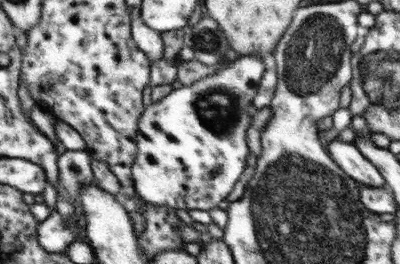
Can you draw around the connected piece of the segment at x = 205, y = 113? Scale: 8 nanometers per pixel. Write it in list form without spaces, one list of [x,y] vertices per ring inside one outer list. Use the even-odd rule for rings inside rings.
[[[255,55],[241,56],[196,83],[173,89],[161,101],[151,104],[141,116],[136,164],[132,165],[134,190],[140,200],[178,210],[211,210],[234,189],[246,168],[249,148],[245,132],[251,124],[253,96],[266,64]]]

